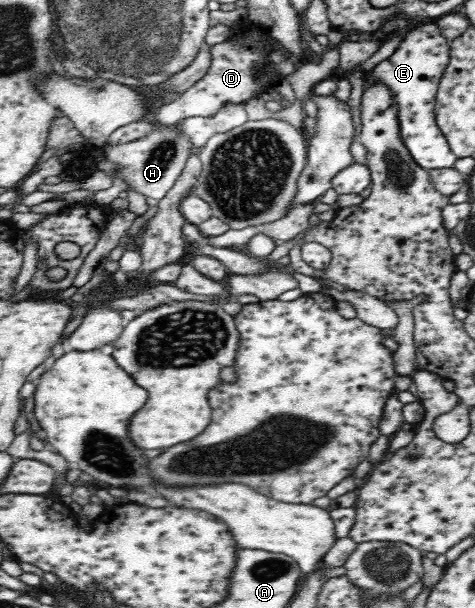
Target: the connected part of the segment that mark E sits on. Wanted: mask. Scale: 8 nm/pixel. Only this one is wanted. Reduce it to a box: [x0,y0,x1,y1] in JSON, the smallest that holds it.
[359,20,457,171]

